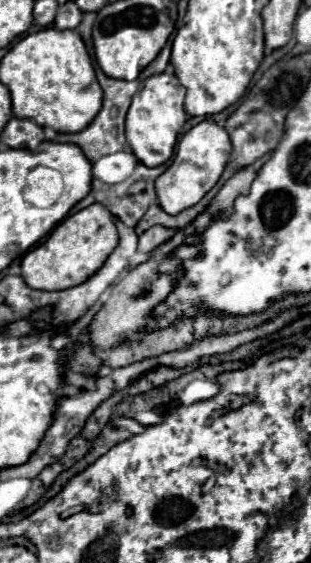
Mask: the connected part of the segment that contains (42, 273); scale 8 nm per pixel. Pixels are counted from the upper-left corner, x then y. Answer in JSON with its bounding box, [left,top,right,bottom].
[21,204,119,290]

